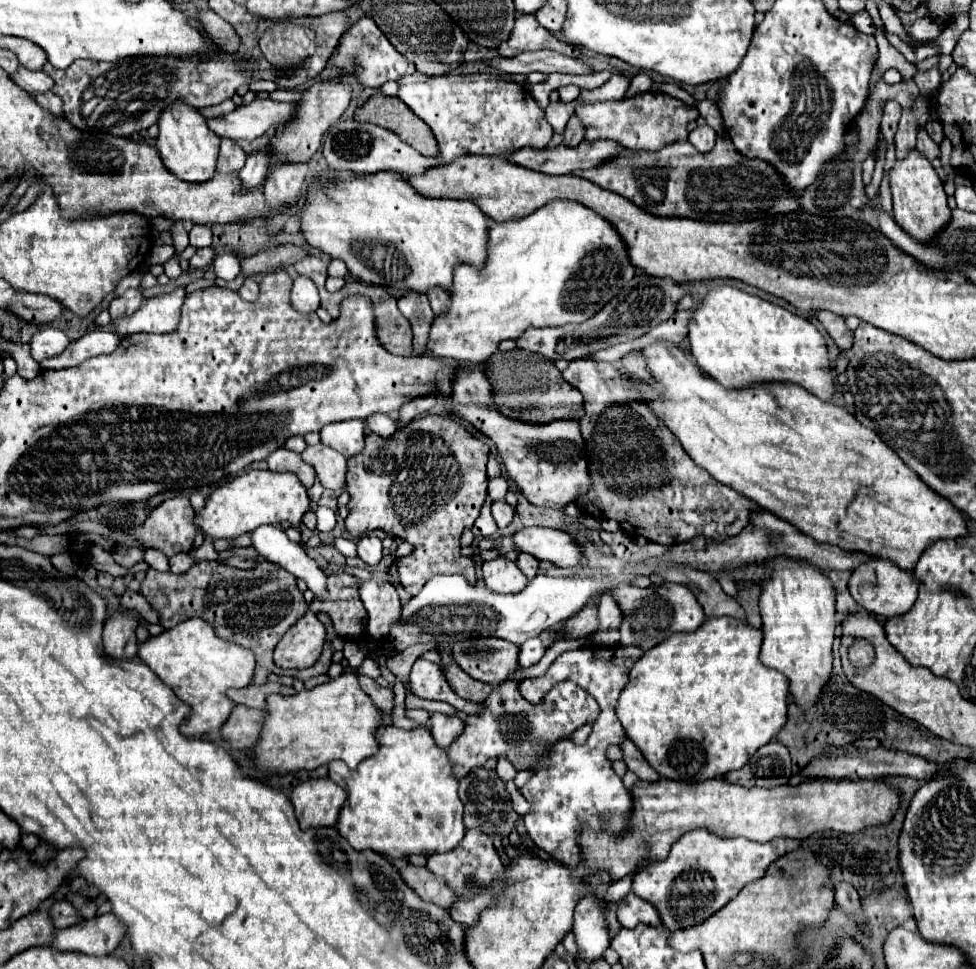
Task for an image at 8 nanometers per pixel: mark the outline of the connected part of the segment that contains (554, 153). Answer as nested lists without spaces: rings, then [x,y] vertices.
[[[581,141],[577,147],[553,147],[553,149],[519,149],[509,159],[517,165],[523,165],[533,171],[549,173],[549,175],[565,175],[575,169],[587,169],[601,165],[607,157],[615,153],[625,153],[627,147],[621,147],[615,141]]]

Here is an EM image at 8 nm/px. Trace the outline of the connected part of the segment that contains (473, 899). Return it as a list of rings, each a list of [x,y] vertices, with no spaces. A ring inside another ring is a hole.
[[[471,829],[465,833],[461,845],[449,853],[433,853],[427,857],[427,869],[443,879],[449,889],[453,889],[453,893],[457,895],[457,901],[449,907],[451,919],[471,927],[479,921],[479,913],[483,909],[489,909],[497,903],[497,899],[501,897],[501,893],[507,889],[507,881],[505,881],[505,867],[501,863],[501,857],[497,853],[497,849],[493,847],[491,837],[487,837],[485,833]]]

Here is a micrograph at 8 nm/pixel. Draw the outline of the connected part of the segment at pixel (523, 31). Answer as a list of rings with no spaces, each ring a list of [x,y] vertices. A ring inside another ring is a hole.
[[[517,15],[515,25],[507,41],[501,41],[497,51],[501,57],[513,57],[521,51],[535,51],[535,49],[553,49],[563,55],[577,57],[581,51],[575,45],[563,43],[555,39],[545,27],[541,27],[535,19],[535,15]]]

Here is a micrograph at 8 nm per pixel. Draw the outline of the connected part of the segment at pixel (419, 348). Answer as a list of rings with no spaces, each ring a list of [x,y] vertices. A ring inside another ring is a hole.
[[[407,293],[399,299],[399,311],[413,327],[413,355],[425,355],[429,329],[435,319],[425,293]]]

